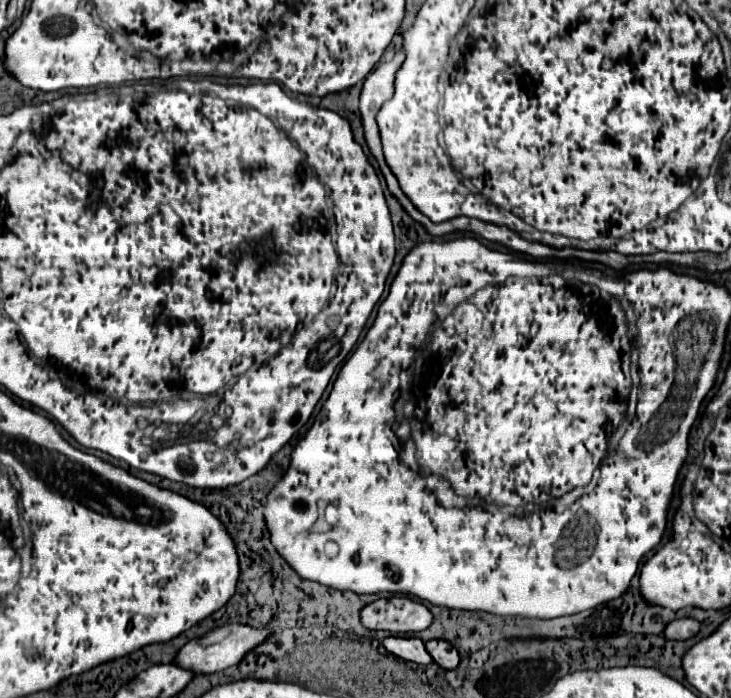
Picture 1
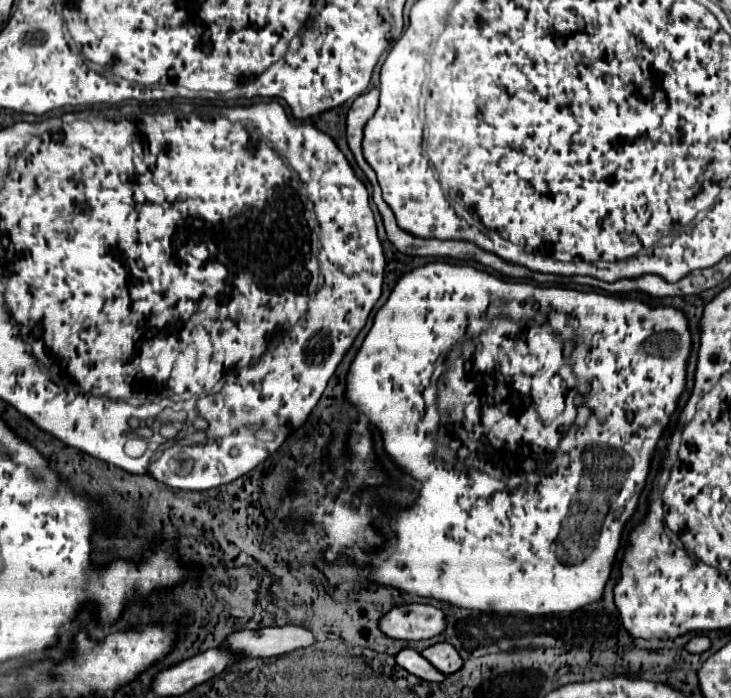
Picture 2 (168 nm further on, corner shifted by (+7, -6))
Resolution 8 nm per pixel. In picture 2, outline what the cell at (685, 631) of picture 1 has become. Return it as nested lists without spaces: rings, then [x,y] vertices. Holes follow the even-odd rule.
[[[694,636],[694,638],[688,642],[686,650],[692,652],[692,654],[702,654],[702,652],[710,650],[710,640],[708,640],[706,636]]]

